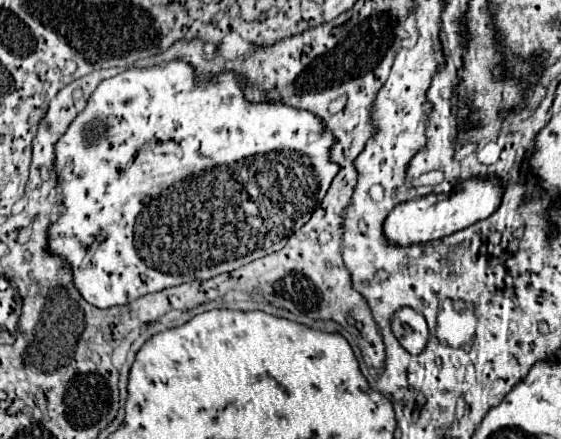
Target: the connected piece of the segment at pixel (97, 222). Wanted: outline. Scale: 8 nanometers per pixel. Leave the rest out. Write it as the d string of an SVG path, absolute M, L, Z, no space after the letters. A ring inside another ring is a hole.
M173 59L151 67L131 67L115 77L101 81L89 97L85 111L77 115L65 135L55 143L55 155L71 155L73 171L71 179L63 183L65 213L59 215L59 219L47 229L47 253L61 257L71 267L75 289L87 303L99 309L125 305L147 293L157 293L187 281L211 279L215 275L233 271L259 257L283 249L287 239L311 219L311 213L321 205L329 183L339 171L339 165L331 161L329 153L333 143L335 139L329 135L325 123L311 111L289 107L281 101L247 101L241 89L241 77L235 71L221 71L213 77L197 79L195 67L183 59Z

